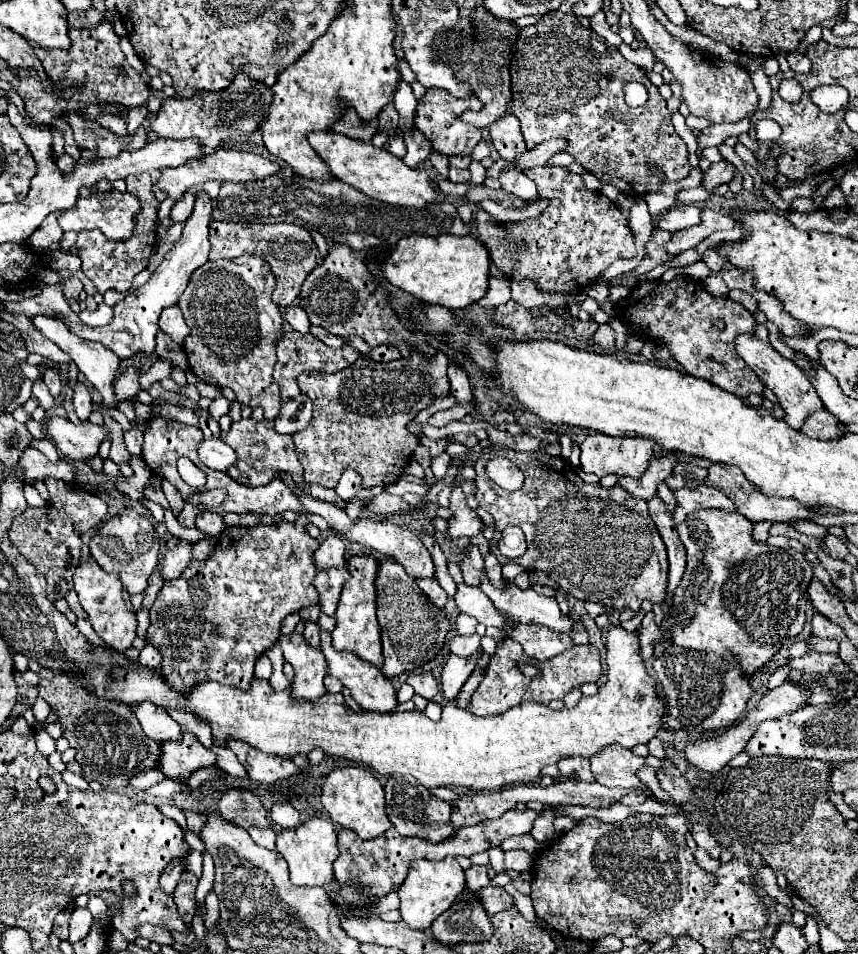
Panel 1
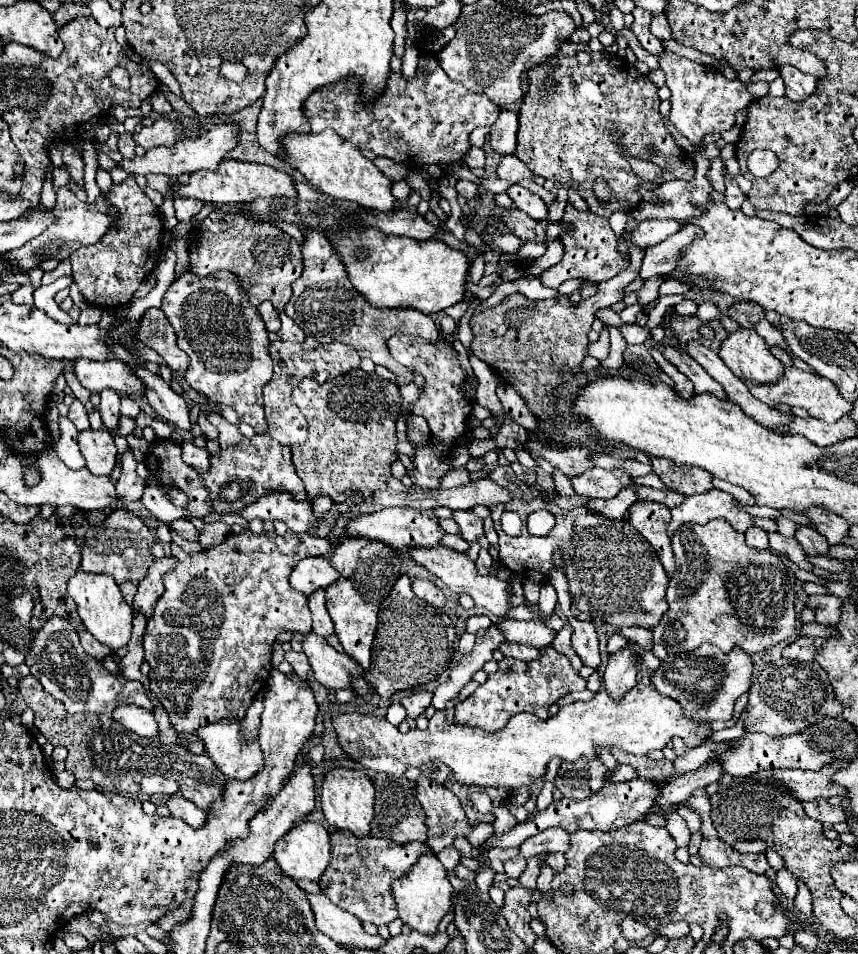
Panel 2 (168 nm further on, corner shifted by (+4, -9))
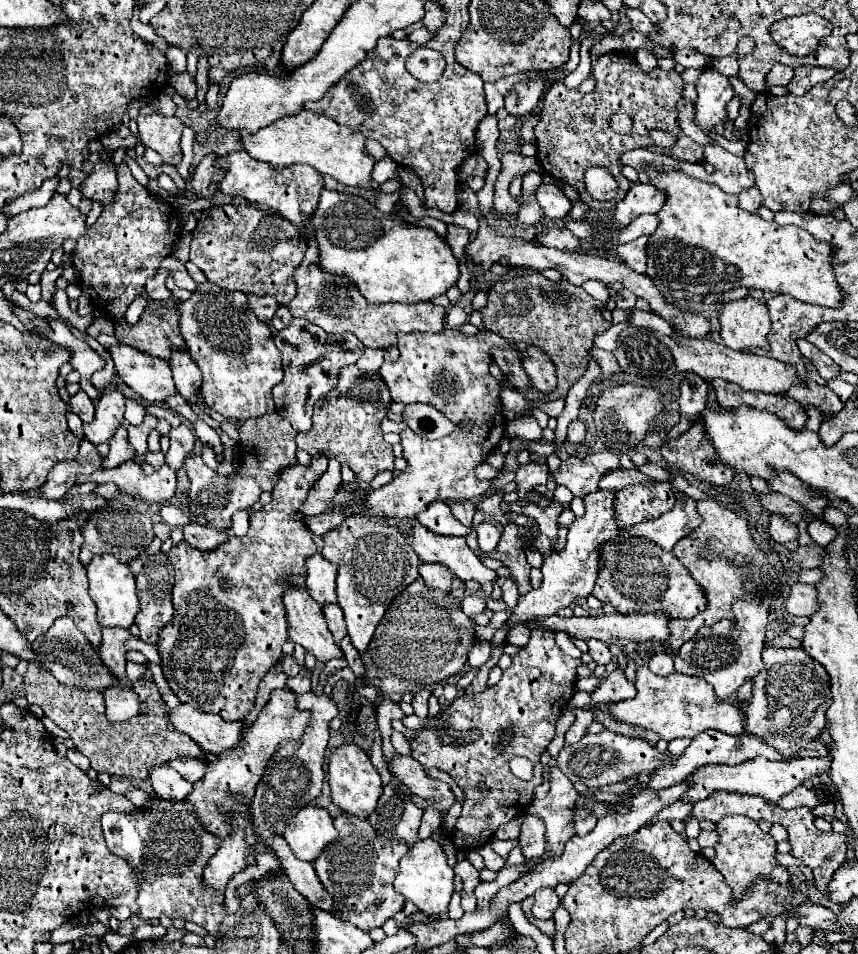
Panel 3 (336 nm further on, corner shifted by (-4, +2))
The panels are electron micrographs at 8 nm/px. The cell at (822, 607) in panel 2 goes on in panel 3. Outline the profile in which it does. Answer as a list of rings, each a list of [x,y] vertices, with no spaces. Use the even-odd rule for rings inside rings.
[[[794,583],[788,599],[786,599],[786,609],[794,617],[808,617],[816,613],[818,603],[816,603],[816,589],[814,585],[804,585],[804,583]]]

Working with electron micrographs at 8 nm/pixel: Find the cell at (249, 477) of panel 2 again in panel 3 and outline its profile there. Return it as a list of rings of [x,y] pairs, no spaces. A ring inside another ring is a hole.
[[[272,411],[258,419],[246,419],[238,427],[240,433],[240,451],[242,451],[242,465],[238,467],[236,477],[220,477],[216,471],[206,469],[200,455],[192,455],[186,461],[188,477],[190,477],[190,493],[188,493],[188,511],[192,517],[204,517],[208,527],[222,531],[228,529],[232,523],[232,515],[240,509],[252,507],[264,491],[272,491],[280,471],[288,465],[296,465],[296,431],[280,413]]]

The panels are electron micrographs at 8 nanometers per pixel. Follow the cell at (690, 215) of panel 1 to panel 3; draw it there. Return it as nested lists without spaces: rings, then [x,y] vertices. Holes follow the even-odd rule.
[[[640,215],[616,235],[616,243],[624,245],[624,243],[634,241],[634,239],[638,239],[642,235],[650,235],[650,233],[656,231],[656,227],[658,227],[658,217],[654,217],[654,215]]]

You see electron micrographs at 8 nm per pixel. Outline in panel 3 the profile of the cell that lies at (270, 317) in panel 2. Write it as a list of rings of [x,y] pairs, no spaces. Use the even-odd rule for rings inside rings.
[[[248,293],[246,297],[248,297],[248,305],[250,305],[252,313],[254,313],[260,321],[270,323],[272,317],[274,317],[274,313],[276,313],[276,309],[278,309],[276,301],[270,299],[270,297],[254,297],[254,295],[250,295],[250,293]]]

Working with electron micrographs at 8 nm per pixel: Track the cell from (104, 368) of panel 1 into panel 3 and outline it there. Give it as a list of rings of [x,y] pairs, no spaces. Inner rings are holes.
[[[128,345],[108,349],[120,379],[150,403],[164,403],[176,393],[168,361],[150,357]]]

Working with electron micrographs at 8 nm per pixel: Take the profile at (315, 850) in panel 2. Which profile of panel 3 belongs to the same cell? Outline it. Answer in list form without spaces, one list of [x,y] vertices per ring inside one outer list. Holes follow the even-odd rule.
[[[306,805],[288,819],[284,839],[298,859],[314,861],[328,841],[336,839],[336,829],[326,809],[318,805]]]

